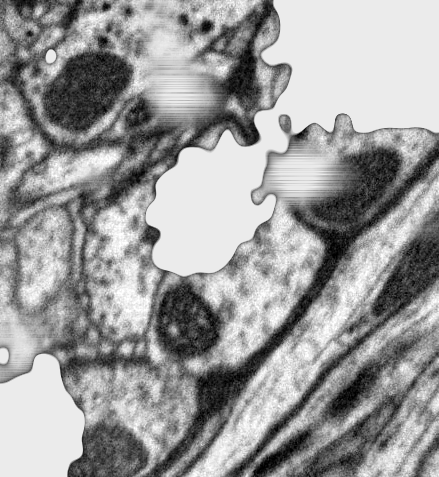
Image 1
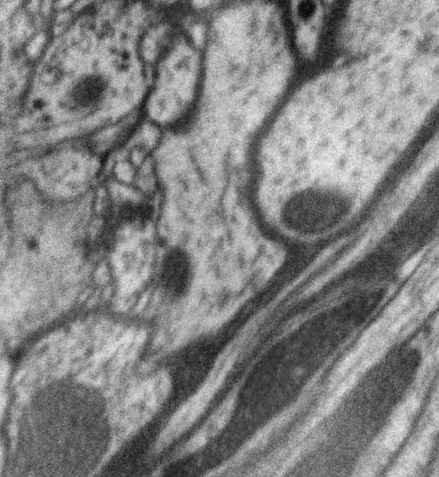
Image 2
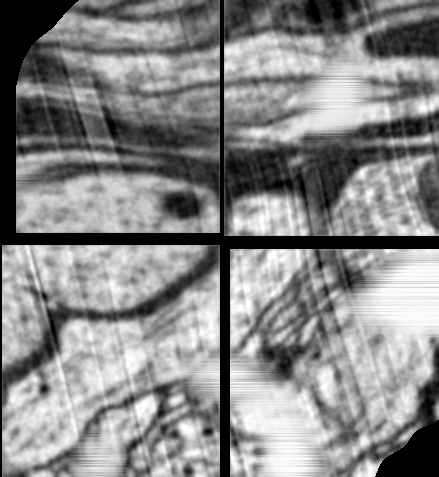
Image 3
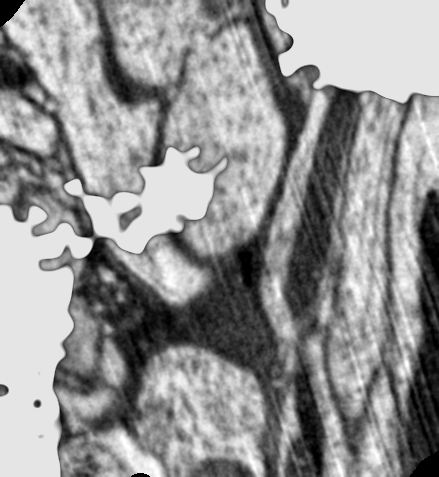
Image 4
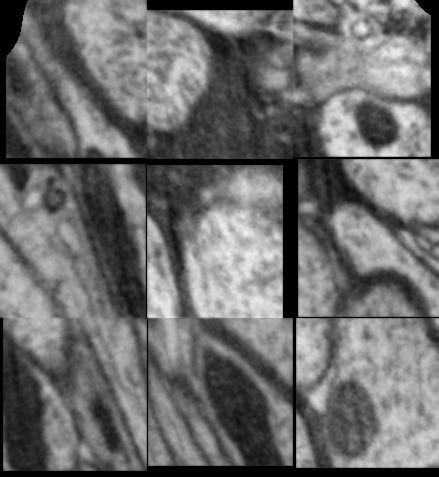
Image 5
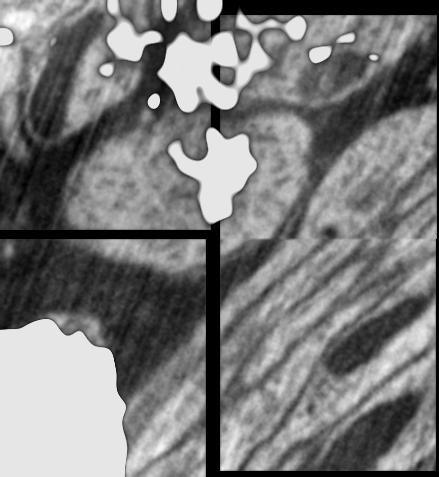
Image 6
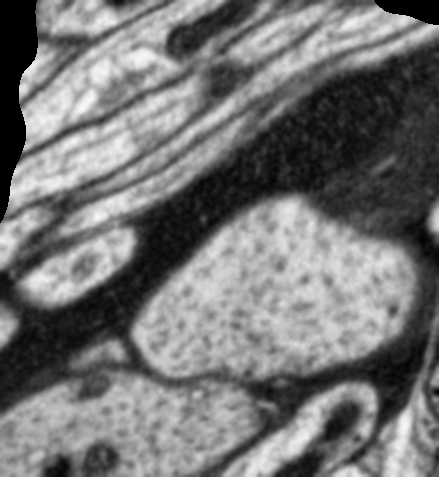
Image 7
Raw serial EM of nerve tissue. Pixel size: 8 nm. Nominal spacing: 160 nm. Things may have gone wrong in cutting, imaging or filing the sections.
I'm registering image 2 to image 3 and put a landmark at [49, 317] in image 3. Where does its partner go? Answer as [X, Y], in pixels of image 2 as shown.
[306, 68]

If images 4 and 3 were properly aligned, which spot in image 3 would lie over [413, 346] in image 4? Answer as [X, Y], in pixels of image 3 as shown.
[302, 20]

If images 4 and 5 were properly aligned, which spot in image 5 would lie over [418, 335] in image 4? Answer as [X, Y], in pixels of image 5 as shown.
[0, 266]

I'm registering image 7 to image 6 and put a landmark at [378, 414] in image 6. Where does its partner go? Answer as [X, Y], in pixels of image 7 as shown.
[100, 21]

